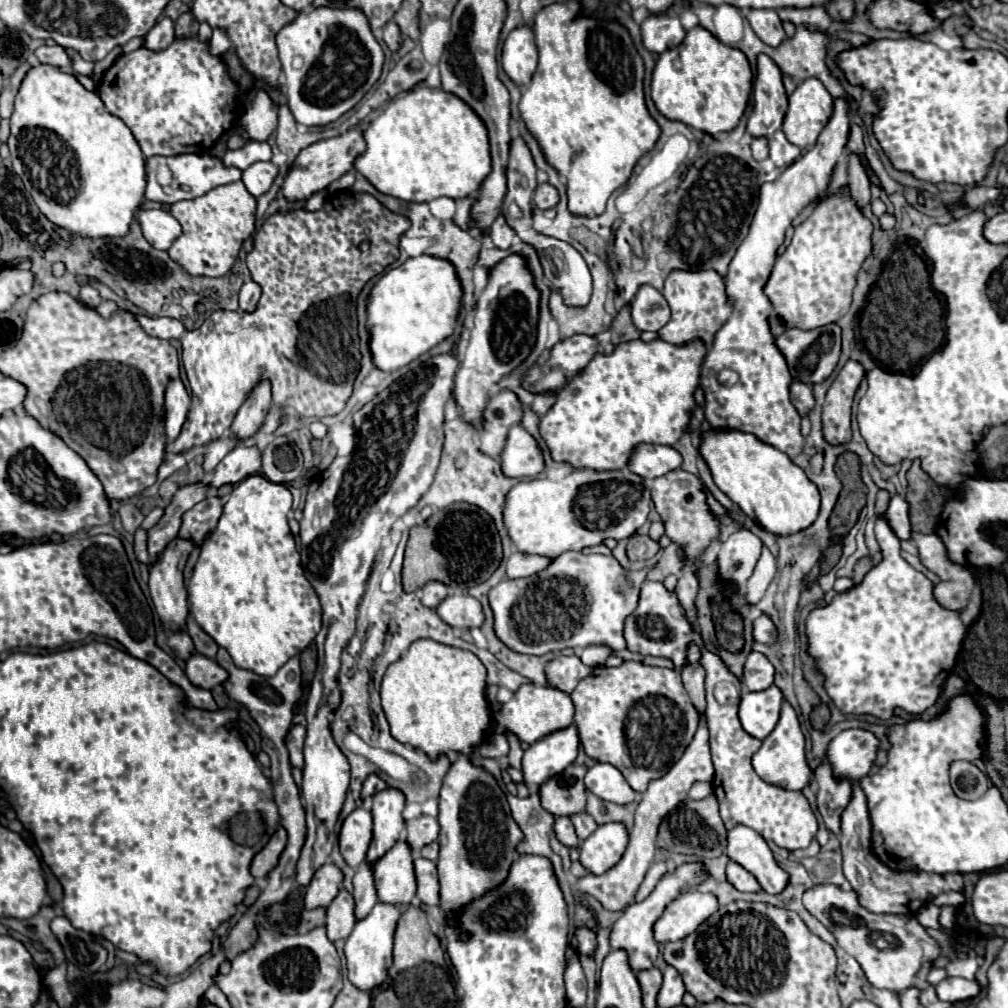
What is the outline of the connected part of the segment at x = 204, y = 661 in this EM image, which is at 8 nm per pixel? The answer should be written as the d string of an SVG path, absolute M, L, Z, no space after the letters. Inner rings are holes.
M192 654L186 660L186 676L192 680L192 684L210 690L222 684L228 678L228 672L216 660L202 654Z

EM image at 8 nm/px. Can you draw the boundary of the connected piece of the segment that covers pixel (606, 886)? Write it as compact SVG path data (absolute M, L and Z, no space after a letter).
M702 712L696 736L694 736L692 744L686 748L684 756L668 770L666 776L662 776L660 780L654 780L648 786L648 790L642 794L642 800L636 810L636 822L634 822L634 828L630 830L630 842L628 842L628 848L626 848L624 856L620 858L620 862L616 866L612 866L608 872L604 872L602 876L588 874L588 876L580 878L576 882L576 890L584 892L584 894L588 892L610 912L626 910L634 902L634 896L636 896L650 864L656 860L656 834L658 834L658 826L660 826L662 818L672 808L676 808L676 804L686 800L688 790L694 782L698 782L698 780L712 782L712 776L714 776L714 766L710 760L710 732L708 732L708 724L706 724L706 714Z

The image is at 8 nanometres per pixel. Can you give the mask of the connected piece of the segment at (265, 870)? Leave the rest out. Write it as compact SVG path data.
M278 826L274 836L270 838L270 842L252 860L250 872L252 872L254 878L266 878L278 866L278 860L280 860L280 854L284 852L284 848L286 848L286 842L288 842L286 830L282 826Z

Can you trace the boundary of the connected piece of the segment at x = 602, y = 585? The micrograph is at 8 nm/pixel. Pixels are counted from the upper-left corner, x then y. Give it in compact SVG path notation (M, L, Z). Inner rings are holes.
M576 550L562 552L550 562L548 568L540 570L538 574L528 578L502 580L496 588L490 590L488 600L494 614L494 632L510 650L520 654L546 654L564 648L584 648L590 644L606 644L614 652L620 652L626 648L626 640L622 636L624 620L636 608L640 586L650 570L648 567L634 572L624 570L614 556L582 554Z

